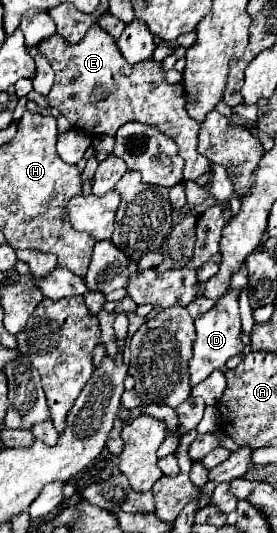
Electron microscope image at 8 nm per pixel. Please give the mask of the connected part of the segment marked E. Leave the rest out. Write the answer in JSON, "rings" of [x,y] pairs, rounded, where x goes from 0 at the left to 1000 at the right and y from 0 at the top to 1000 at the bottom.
{"rings":[[[354,45],[325,49],[282,83],[253,83],[217,64],[195,64],[188,71],[144,79],[144,98],[173,109],[188,131],[202,135],[188,169],[166,176],[166,188],[188,203],[209,203],[267,240],[289,240],[332,255],[412,255],[419,244],[455,229],[563,236],[643,270],[650,293],[671,304],[664,338],[708,341],[736,326],[773,330],[765,304],[708,281],[708,255],[722,236],[708,225],[679,221],[664,206],[664,169],[650,158],[606,158],[592,150],[578,116],[448,116],[419,75]]]}

